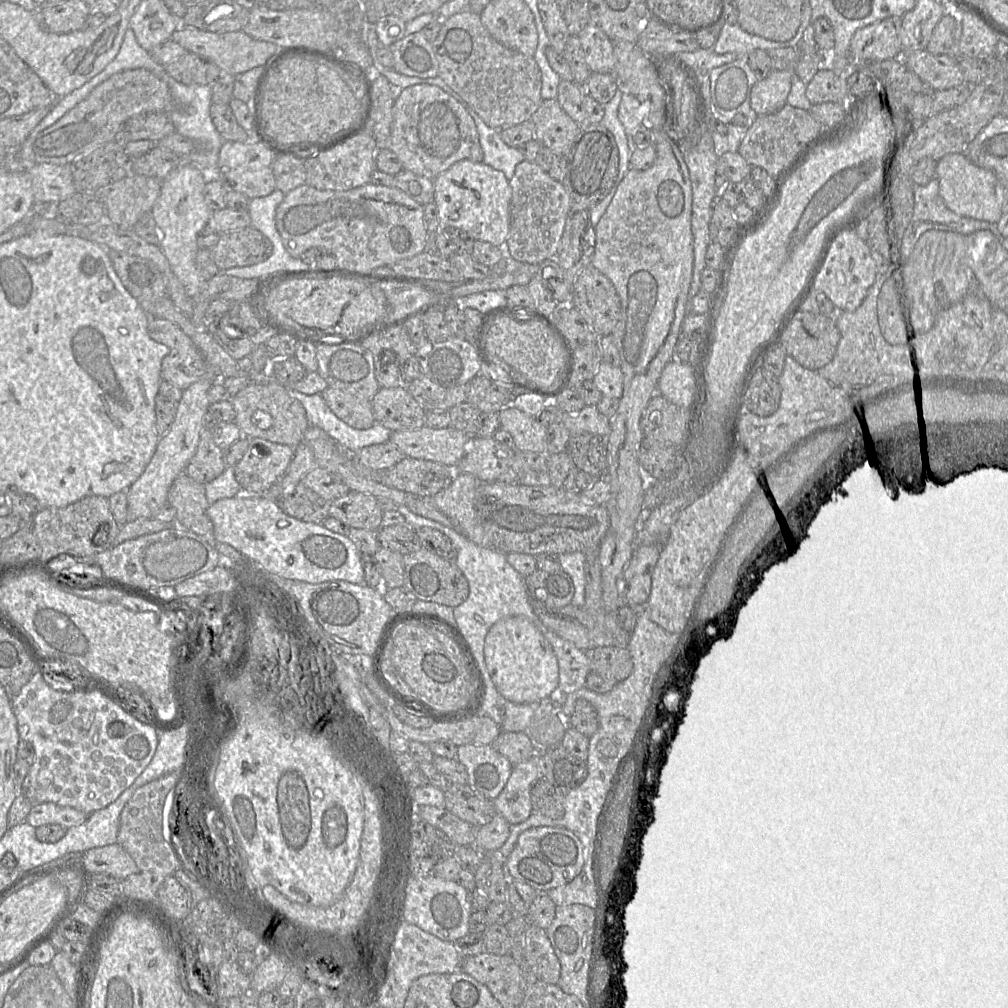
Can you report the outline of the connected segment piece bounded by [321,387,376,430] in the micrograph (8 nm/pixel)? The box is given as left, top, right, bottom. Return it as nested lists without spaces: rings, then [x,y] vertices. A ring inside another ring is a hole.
[[[327,387],[321,395],[331,411],[350,427],[365,430],[376,423],[371,400],[333,387]]]

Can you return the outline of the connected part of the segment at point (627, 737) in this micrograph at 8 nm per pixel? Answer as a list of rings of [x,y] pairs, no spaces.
[[[637,615],[636,625],[630,634],[630,640],[627,645],[633,663],[630,675],[624,680],[617,682],[613,689],[607,693],[598,693],[587,687],[582,687],[562,696],[560,699],[560,709],[569,718],[578,699],[587,700],[597,712],[599,727],[589,738],[588,758],[586,760],[587,777],[580,786],[565,795],[564,815],[561,818],[553,819],[533,812],[525,821],[511,825],[511,832],[499,849],[499,856],[502,859],[506,859],[512,852],[519,835],[533,827],[564,827],[572,831],[583,845],[584,866],[579,875],[572,881],[545,892],[556,906],[582,904],[593,909],[597,907],[597,894],[591,868],[597,817],[610,789],[618,763],[630,748],[648,707],[652,683],[662,664],[671,655],[678,642],[679,634],[668,632],[644,615]]]

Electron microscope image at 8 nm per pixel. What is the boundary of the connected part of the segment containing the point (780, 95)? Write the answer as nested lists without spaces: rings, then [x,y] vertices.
[[[795,69],[772,70],[764,79],[757,81],[751,90],[751,108],[758,116],[779,111],[787,104]]]

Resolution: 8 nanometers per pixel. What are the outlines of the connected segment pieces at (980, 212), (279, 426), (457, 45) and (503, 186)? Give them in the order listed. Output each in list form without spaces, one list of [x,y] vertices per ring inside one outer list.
[[[962,153],[945,155],[938,161],[939,192],[947,207],[958,215],[997,223],[1003,212],[1007,189],[990,170],[980,168]]]
[[[278,382],[249,384],[231,398],[231,403],[236,414],[234,423],[247,438],[263,438],[295,449],[309,426],[301,403]]]
[[[463,10],[443,20],[437,38],[431,43],[438,62],[438,76],[489,126],[495,129],[530,121],[542,102],[542,77],[534,58],[509,49],[495,40],[482,24],[480,14]]]
[[[459,160],[434,179],[433,202],[438,209],[441,228],[449,226],[465,231],[474,240],[505,246],[510,229],[512,190],[503,172],[484,162]]]

